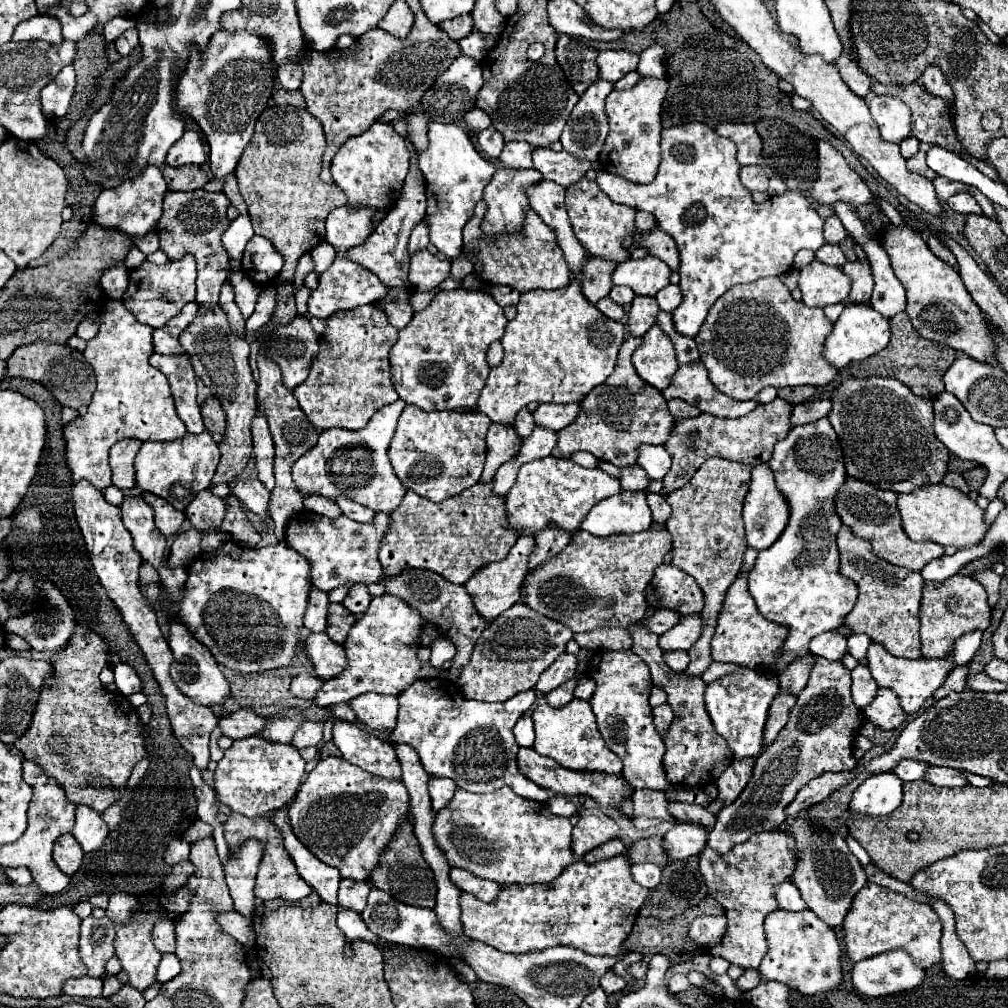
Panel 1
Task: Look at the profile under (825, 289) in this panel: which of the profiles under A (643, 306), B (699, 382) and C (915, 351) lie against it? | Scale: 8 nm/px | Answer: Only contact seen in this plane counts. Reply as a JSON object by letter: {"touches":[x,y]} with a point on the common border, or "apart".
{"A":"apart","B":"apart","C":"apart"}

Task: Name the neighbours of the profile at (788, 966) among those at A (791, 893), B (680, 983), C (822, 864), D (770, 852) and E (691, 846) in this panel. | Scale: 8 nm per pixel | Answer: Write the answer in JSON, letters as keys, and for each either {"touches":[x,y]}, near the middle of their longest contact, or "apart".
{"A":{"touches":[792,911]},"B":"apart","C":{"touches":[820,918]},"D":{"touches":[765,937]},"E":"apart"}

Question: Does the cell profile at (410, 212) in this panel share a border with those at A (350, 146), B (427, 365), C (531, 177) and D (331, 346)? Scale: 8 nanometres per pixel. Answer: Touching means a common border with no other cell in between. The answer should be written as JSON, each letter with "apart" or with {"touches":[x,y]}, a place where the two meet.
{"A":{"touches":[402,185]},"B":{"touches":[408,322]},"C":"apart","D":{"touches":[386,316]}}

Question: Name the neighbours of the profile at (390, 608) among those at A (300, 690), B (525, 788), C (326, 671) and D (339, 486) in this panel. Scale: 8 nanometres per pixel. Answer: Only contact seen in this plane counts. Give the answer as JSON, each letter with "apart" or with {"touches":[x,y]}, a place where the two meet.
{"A":{"touches":[316,692]},"B":{"touches":[408,686]},"C":{"touches":[345,667]},"D":"apart"}

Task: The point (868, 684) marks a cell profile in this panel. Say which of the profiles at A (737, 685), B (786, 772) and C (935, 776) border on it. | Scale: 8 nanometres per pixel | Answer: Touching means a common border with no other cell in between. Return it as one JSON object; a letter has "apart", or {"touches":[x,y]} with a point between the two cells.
{"A":"apart","B":{"touches":[851,695]},"C":"apart"}

